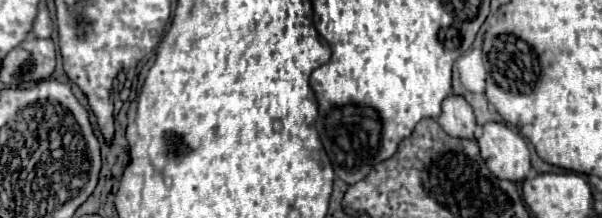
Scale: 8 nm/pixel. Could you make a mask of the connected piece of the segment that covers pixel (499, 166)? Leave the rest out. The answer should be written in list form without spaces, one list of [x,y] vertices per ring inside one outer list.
[[[490,121],[482,127],[478,147],[486,167],[498,179],[526,179],[530,171],[530,151],[517,130],[506,127],[504,123]]]

